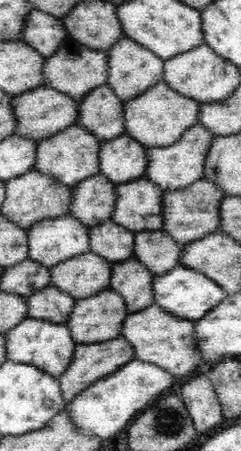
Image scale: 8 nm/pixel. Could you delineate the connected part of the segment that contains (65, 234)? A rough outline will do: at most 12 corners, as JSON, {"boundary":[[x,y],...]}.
{"boundary":[[69,214],[26,229],[28,257],[49,268],[89,252],[89,226]]}

